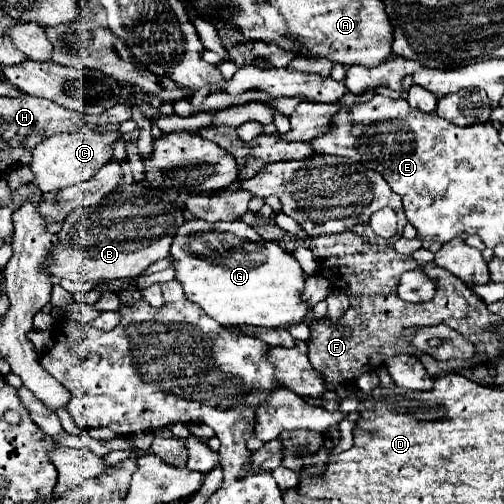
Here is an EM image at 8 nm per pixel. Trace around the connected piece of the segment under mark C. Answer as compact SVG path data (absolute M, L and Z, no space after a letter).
M83 125L73 133L59 133L45 139L41 145L33 149L33 161L29 165L33 171L33 183L39 187L41 193L53 193L63 187L93 179L93 175L105 163L109 163L109 141L115 141L121 137L117 127L119 125L107 125L109 131L103 135L103 133L97 133L95 127Z

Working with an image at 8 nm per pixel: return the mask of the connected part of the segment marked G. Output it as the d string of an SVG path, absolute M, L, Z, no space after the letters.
M185 221L171 243L169 259L175 269L175 279L181 283L185 297L197 303L211 319L215 319L221 325L289 327L307 321L305 315L309 311L309 305L301 301L305 273L299 261L293 255L285 253L277 243L265 241L259 245L259 235L241 221Z

